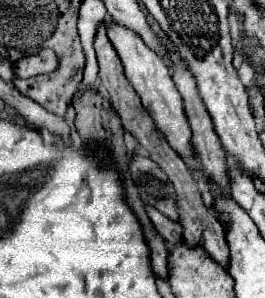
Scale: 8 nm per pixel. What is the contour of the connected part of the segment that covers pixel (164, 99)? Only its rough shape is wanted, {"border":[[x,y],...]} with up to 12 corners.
{"border":[[107,19],[107,37],[143,107],[189,169],[189,123],[163,59]]}

